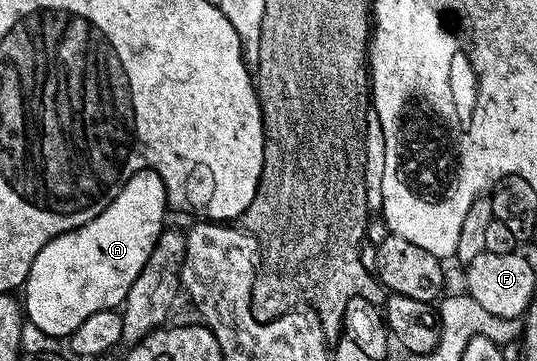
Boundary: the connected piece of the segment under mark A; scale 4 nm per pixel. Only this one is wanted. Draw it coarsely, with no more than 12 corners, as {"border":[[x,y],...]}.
{"border":[[139,171],[34,257],[27,322],[67,337],[119,308],[166,229]]}

